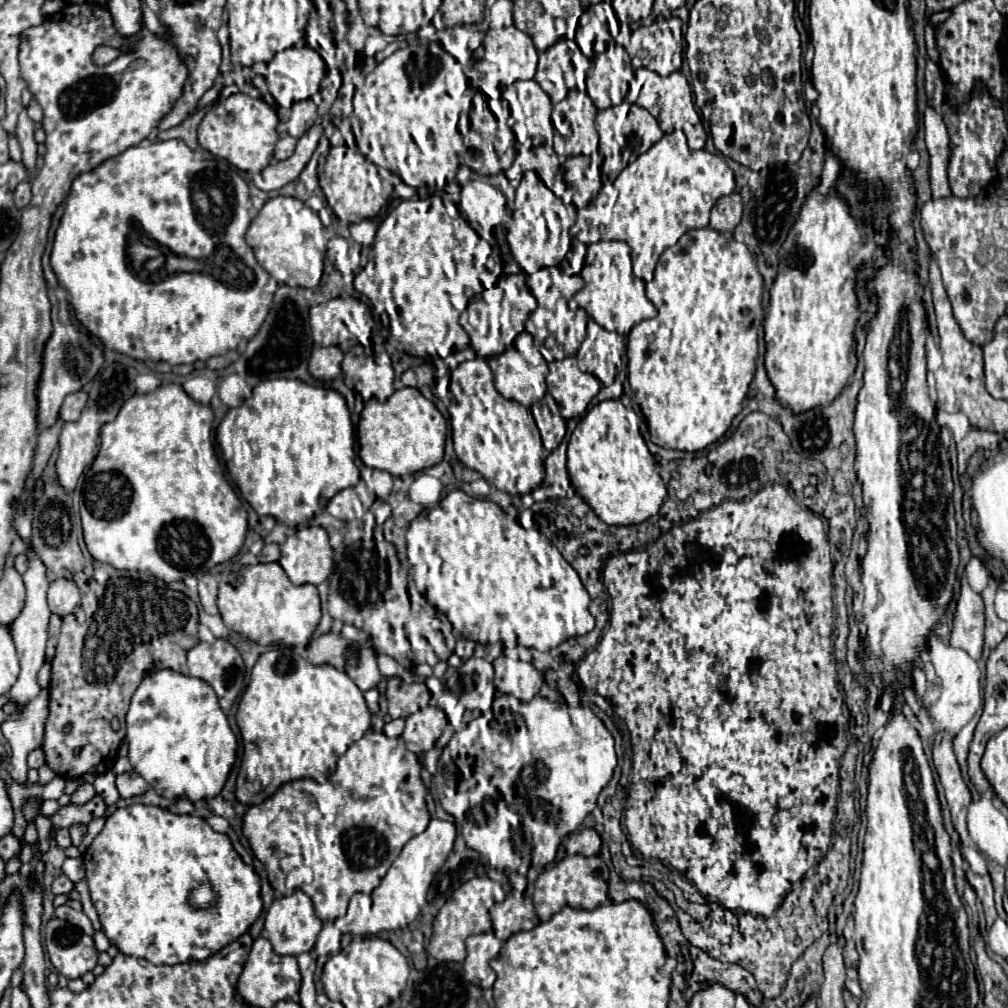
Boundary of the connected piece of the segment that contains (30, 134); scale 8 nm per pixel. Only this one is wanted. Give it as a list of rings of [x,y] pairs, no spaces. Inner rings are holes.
[[[28,107],[22,109],[20,119],[18,119],[18,127],[16,127],[16,137],[20,141],[22,147],[22,161],[30,173],[30,177],[34,177],[34,165],[36,165],[36,147],[38,143],[34,141],[34,121],[28,117]]]

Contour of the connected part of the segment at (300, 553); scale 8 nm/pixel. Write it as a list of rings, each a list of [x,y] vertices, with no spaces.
[[[304,527],[286,539],[278,561],[294,585],[320,585],[332,573],[332,547],[322,527]]]

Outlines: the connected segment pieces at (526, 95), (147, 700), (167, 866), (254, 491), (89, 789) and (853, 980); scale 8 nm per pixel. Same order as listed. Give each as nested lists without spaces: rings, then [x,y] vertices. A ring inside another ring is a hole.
[[[516,81],[514,87],[518,89],[518,99],[524,107],[526,115],[526,127],[530,137],[534,139],[534,145],[550,145],[554,137],[552,129],[552,101],[542,91],[542,87],[536,81]]]
[[[172,669],[156,671],[140,683],[126,713],[128,759],[158,795],[200,801],[214,797],[236,759],[236,735],[222,713],[216,693],[196,677]]]
[[[130,805],[130,807],[120,807],[116,809],[108,819],[106,819],[106,825],[104,829],[100,831],[100,835],[92,841],[92,845],[84,851],[82,855],[84,859],[84,867],[86,867],[86,881],[88,881],[88,887],[90,887],[90,897],[92,897],[92,903],[98,911],[98,917],[100,917],[100,923],[102,923],[102,931],[104,935],[108,937],[108,941],[120,949],[120,953],[124,955],[132,955],[132,957],[140,957],[140,959],[146,959],[154,965],[176,965],[176,963],[192,963],[192,961],[204,961],[208,957],[212,957],[214,953],[218,953],[224,945],[232,943],[234,939],[242,937],[260,917],[262,913],[262,899],[260,899],[260,877],[258,873],[248,867],[242,857],[234,851],[230,839],[226,833],[216,833],[210,829],[210,825],[200,819],[200,817],[194,817],[194,815],[176,815],[176,813],[170,813],[168,809],[162,809],[162,807],[156,807],[156,805]],[[200,879],[210,879],[218,891],[218,903],[216,905],[210,905],[208,909],[192,909],[188,907],[186,899],[188,899],[188,893],[200,883]]]
[[[266,379],[262,383],[258,383],[254,387],[254,393],[248,401],[244,401],[244,405],[240,407],[234,407],[226,413],[224,421],[220,423],[218,431],[216,431],[216,439],[218,439],[218,445],[224,453],[224,459],[226,459],[226,467],[228,467],[228,473],[232,477],[232,481],[238,485],[242,497],[252,505],[252,509],[258,513],[258,515],[270,515],[274,517],[276,521],[280,523],[286,523],[288,527],[296,527],[308,519],[314,517],[314,513],[320,509],[320,499],[322,499],[322,507],[342,489],[346,487],[354,487],[358,481],[360,481],[360,471],[354,463],[354,427],[352,427],[352,421],[350,421],[350,411],[346,407],[346,399],[334,391],[334,389],[322,389],[322,387],[312,387],[312,385],[306,385],[304,381],[300,379]],[[330,427],[338,427],[340,431],[346,431],[346,433],[332,433]]]
[[[84,781],[84,783],[80,783],[80,787],[74,791],[74,795],[72,795],[72,803],[74,803],[74,805],[82,805],[82,803],[90,801],[94,795],[96,795],[96,791],[94,791],[92,783]]]
[[[846,969],[846,989],[854,995],[860,997],[860,985],[858,985],[858,973],[854,969]]]

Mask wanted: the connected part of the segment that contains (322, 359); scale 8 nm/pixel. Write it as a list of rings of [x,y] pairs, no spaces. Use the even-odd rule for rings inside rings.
[[[316,347],[308,361],[308,371],[318,381],[330,381],[340,375],[344,353],[338,347]]]

